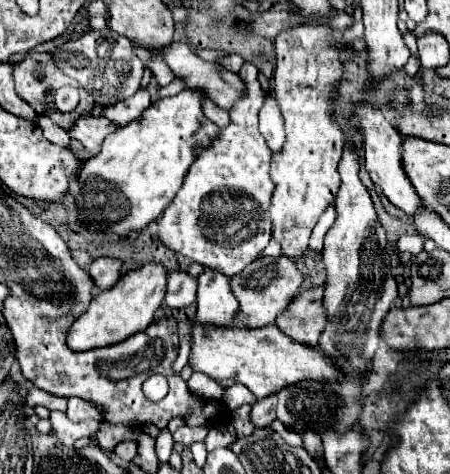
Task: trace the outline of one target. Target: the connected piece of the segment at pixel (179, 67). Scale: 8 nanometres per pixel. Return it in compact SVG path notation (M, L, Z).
M171 43L169 47L163 49L161 53L163 61L171 67L171 71L175 75L179 75L183 81L185 81L185 87L189 89L203 89L203 93L215 101L221 109L229 111L233 107L233 103L237 103L243 95L245 95L245 83L243 79L239 79L239 73L233 73L233 71L227 71L227 69L221 69L219 65L215 63L207 63L203 59L199 59L187 43Z

